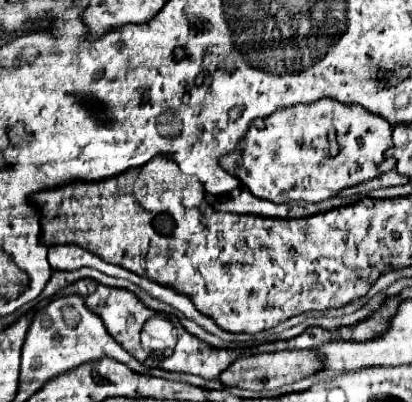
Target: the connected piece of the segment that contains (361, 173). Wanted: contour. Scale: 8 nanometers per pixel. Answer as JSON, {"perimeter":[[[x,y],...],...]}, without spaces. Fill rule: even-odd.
{"perimeter":[[[323,99],[311,105],[279,109],[267,119],[253,121],[243,145],[231,157],[223,157],[223,167],[259,199],[271,203],[319,203],[337,197],[347,187],[379,177],[389,147],[391,125],[383,117],[367,113],[359,105],[339,105]],[[329,127],[337,131],[337,155],[329,155]]]}

